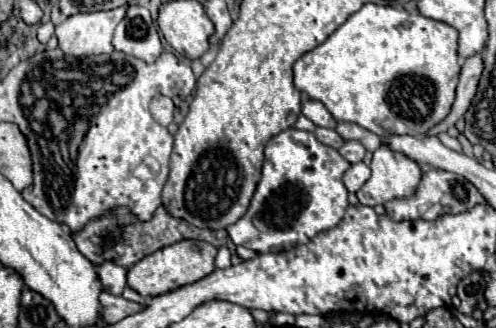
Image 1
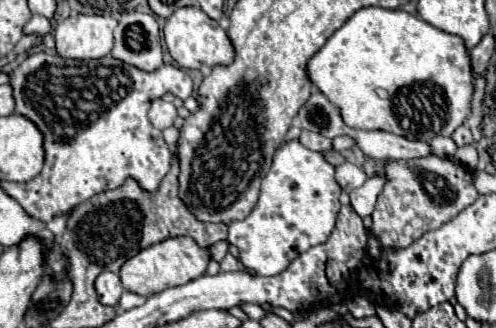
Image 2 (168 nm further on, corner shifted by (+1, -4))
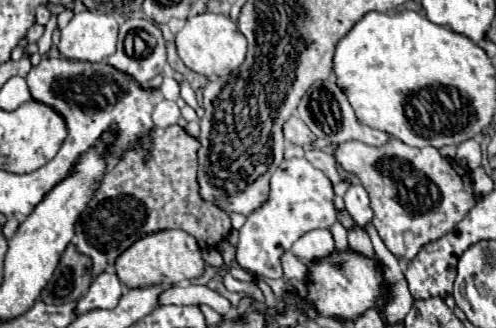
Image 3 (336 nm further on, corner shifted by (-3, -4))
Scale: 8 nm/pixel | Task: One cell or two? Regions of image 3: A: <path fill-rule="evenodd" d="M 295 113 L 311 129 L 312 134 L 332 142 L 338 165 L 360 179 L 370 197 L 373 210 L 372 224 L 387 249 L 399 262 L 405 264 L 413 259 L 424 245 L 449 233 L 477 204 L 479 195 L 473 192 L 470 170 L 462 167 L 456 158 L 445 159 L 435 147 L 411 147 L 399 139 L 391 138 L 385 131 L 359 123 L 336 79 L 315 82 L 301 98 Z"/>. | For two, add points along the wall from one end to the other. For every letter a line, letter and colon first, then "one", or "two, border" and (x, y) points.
A: two, border (391, 139), (380, 146), (370, 146), (359, 140), (346, 140), (334, 145)

